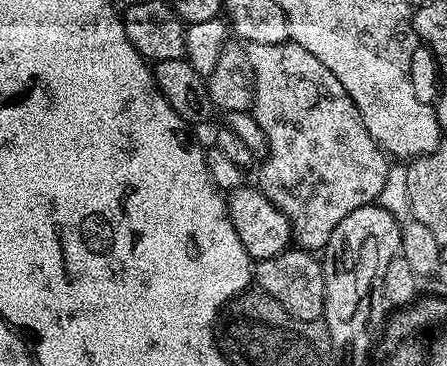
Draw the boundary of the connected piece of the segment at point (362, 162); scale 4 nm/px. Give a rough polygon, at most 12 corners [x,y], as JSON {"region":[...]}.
{"region":[[292,40],[245,46],[270,144],[257,188],[325,250],[387,154]]}

